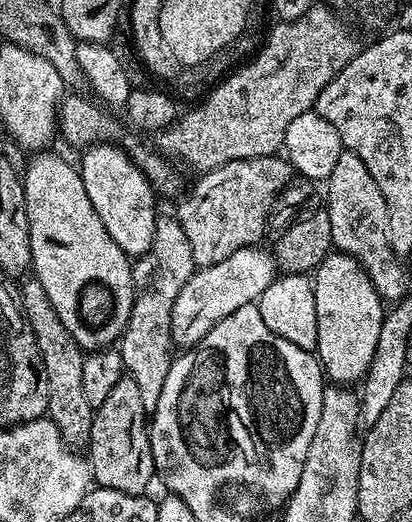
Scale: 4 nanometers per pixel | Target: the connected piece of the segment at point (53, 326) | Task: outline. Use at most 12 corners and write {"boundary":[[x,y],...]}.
{"boundary":[[34,277],[17,298],[39,340],[46,418],[68,445],[90,444],[85,352],[68,341]]}

